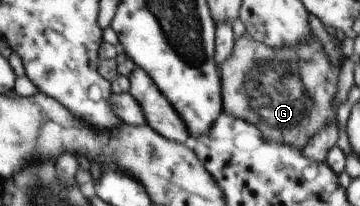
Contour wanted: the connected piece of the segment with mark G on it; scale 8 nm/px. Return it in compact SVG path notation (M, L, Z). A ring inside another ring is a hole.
M247 34L237 38L234 42L232 56L219 68L223 78L225 114L249 121L255 125L265 140L289 144L297 150L304 150L313 134L325 128L329 122L337 124L336 110L341 108L334 104L336 94L339 92L339 67L330 64L322 45L314 38L301 48L282 47L271 49L260 41L255 41Z

